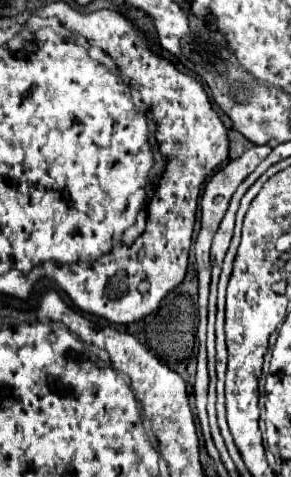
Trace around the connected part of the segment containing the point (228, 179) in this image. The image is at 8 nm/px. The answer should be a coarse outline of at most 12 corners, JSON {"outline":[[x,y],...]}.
{"outline":[[254,146],[208,180],[194,252],[210,266],[212,238],[236,188],[272,148]]}

